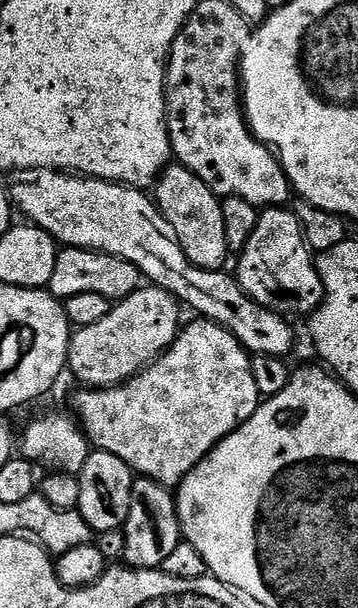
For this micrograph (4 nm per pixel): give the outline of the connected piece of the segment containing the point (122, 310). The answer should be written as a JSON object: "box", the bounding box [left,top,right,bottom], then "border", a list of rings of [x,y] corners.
{"box":[67,284,181,388],"border":[[[147,284],[134,290],[123,301],[112,305],[105,320],[97,320],[97,324],[89,324],[89,328],[78,328],[72,333],[67,353],[70,373],[75,373],[87,388],[122,386],[175,343],[181,329],[179,310],[179,299],[162,286]]]}

